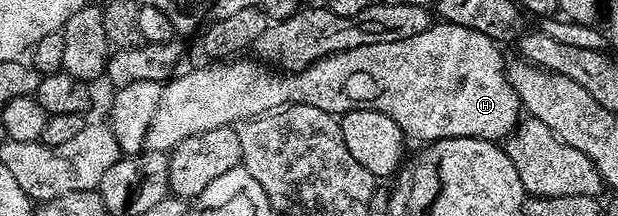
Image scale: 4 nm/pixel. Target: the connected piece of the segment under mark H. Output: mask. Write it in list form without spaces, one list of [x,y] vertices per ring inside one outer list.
[[[436,22],[433,23],[431,28],[422,30],[422,34],[414,34],[414,38],[406,38],[402,42],[378,42],[370,46],[358,46],[354,50],[346,50],[316,60],[309,68],[304,68],[300,72],[273,70],[256,58],[251,58],[252,60],[244,60],[248,58],[229,58],[223,62],[208,62],[205,68],[193,67],[192,72],[182,78],[174,78],[164,82],[134,82],[130,86],[119,89],[115,93],[117,96],[112,100],[110,127],[121,153],[168,152],[176,144],[182,142],[184,138],[190,138],[191,135],[202,134],[203,131],[214,130],[215,127],[224,125],[232,126],[237,122],[250,120],[253,116],[262,116],[266,112],[275,112],[287,108],[289,104],[305,104],[306,106],[318,106],[318,110],[326,110],[333,114],[343,114],[354,110],[378,110],[382,114],[386,114],[386,118],[393,120],[402,129],[409,141],[424,140],[423,142],[431,142],[433,140],[445,140],[446,138],[458,138],[459,136],[473,136],[479,140],[500,142],[512,133],[513,128],[516,127],[522,116],[522,105],[518,94],[512,89],[508,81],[506,60],[505,57],[500,57],[500,48],[501,45],[497,41],[491,40],[486,34],[478,34],[478,30],[470,30],[466,26],[458,26],[457,24]]]

